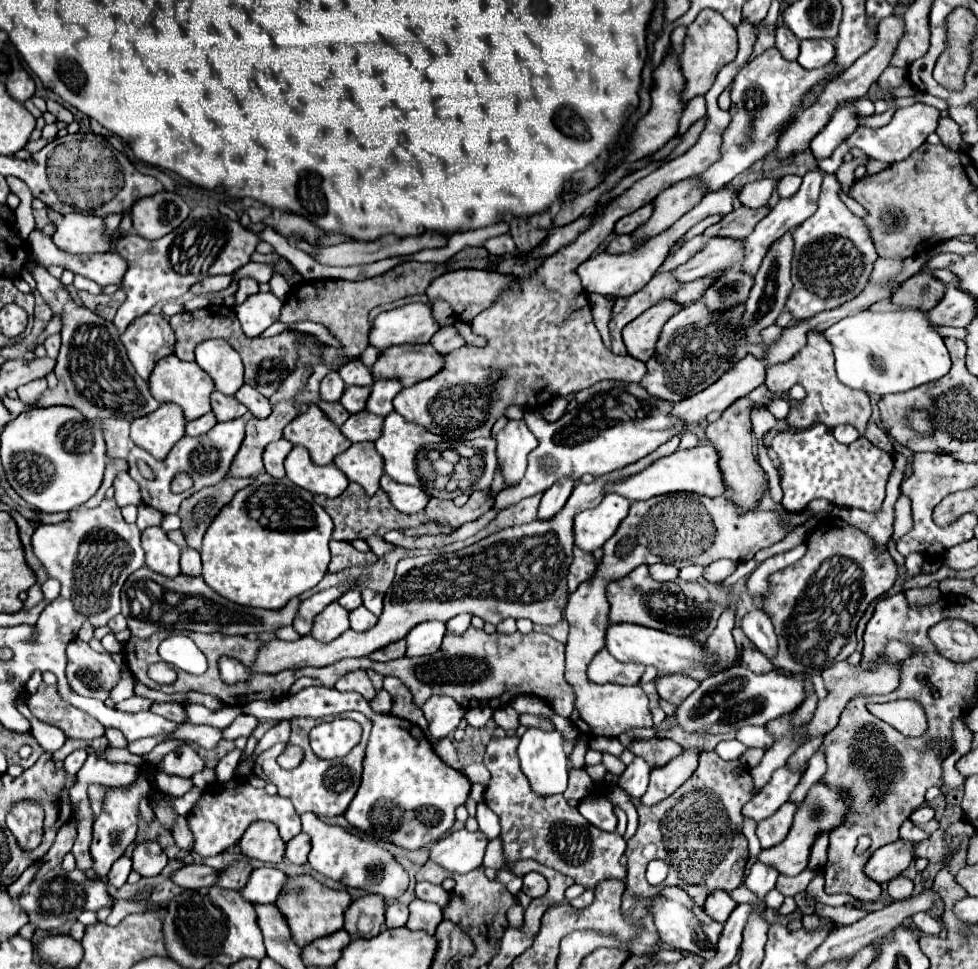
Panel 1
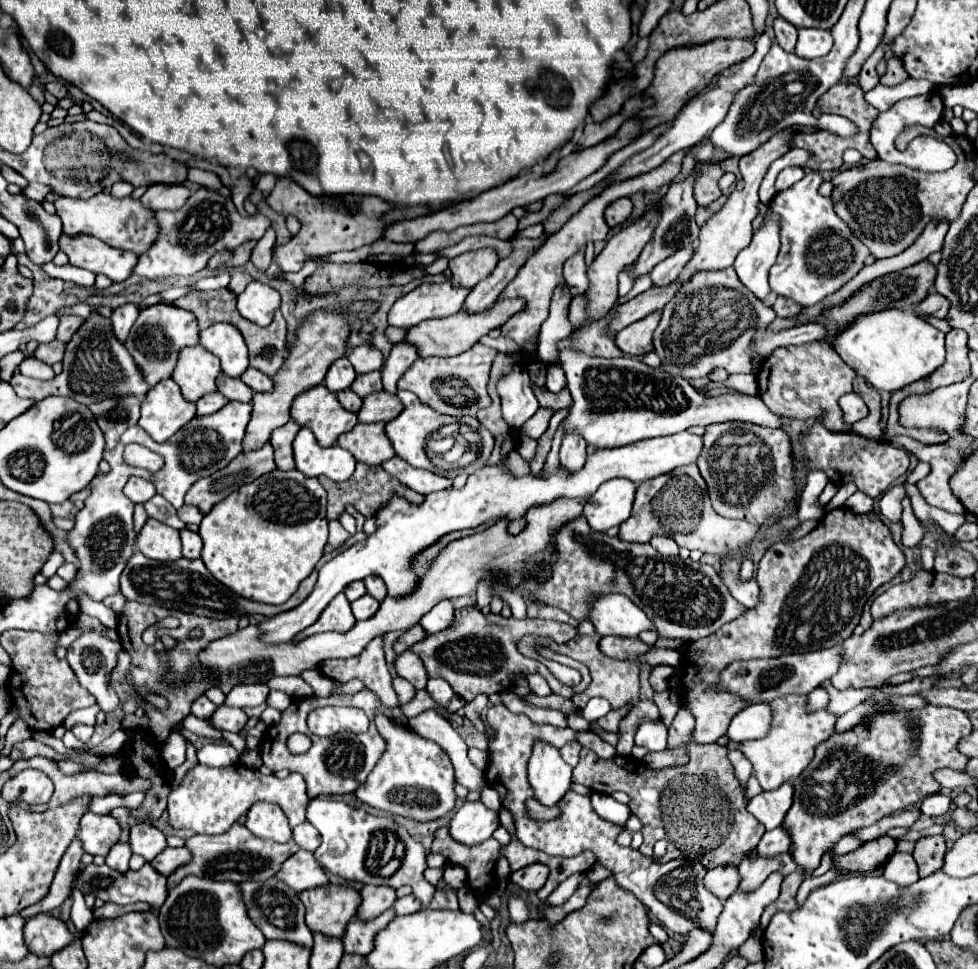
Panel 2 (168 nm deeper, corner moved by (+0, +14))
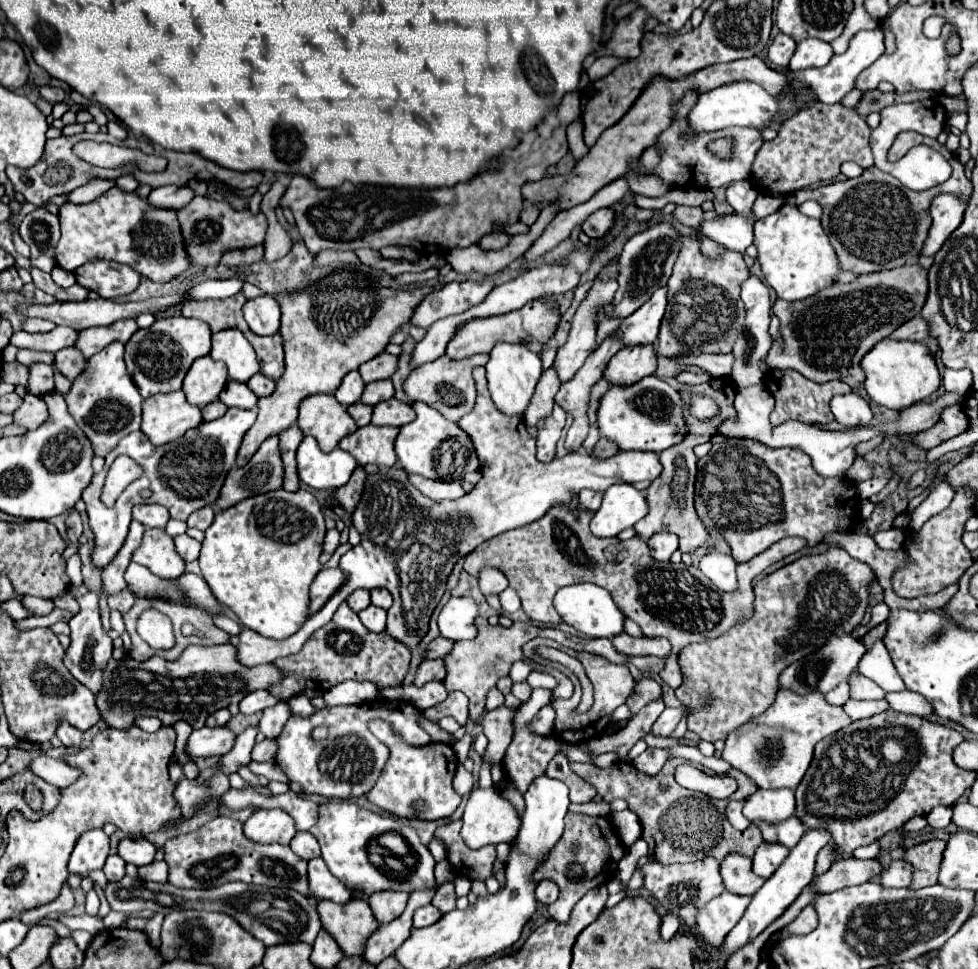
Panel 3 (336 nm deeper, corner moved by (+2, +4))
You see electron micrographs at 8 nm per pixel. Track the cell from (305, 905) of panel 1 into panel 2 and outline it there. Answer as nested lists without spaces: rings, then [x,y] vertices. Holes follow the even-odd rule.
[[[320,886],[300,892],[306,906],[306,924],[312,932],[342,938],[350,918],[356,918],[360,892],[350,886]]]

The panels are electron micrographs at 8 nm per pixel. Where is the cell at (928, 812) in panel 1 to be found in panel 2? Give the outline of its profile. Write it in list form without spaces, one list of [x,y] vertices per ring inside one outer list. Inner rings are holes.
[[[934,794],[934,796],[928,796],[924,802],[922,802],[922,814],[926,816],[944,816],[950,808],[950,802],[952,798],[950,796],[942,796],[942,794]]]

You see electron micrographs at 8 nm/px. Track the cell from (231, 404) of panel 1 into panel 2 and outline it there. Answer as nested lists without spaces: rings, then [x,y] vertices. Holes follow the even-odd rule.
[[[220,374],[216,380],[218,392],[224,394],[228,400],[238,400],[238,402],[250,402],[254,392],[240,380],[240,378],[226,378],[226,374]]]

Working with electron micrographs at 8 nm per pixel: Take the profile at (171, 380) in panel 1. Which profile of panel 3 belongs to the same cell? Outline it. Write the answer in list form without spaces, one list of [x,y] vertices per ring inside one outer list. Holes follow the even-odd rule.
[[[204,356],[192,362],[190,370],[186,372],[182,390],[188,404],[202,408],[212,400],[218,400],[218,394],[222,392],[226,380],[228,374],[224,372],[224,364],[214,362],[210,356]]]

